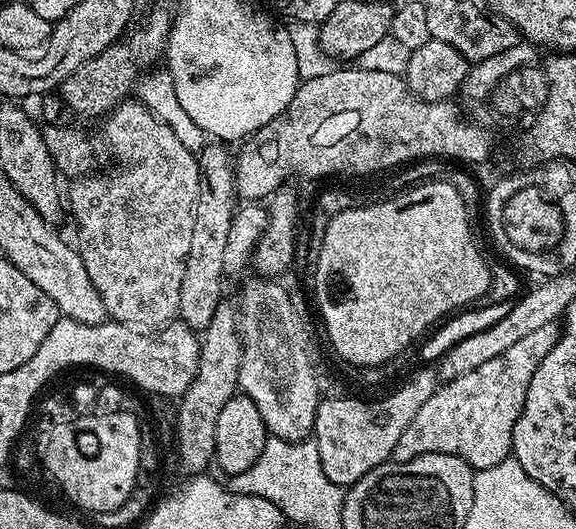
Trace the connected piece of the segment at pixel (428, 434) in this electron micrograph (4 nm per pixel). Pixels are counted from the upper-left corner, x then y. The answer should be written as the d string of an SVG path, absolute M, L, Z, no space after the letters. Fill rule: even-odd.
M558 322L546 323L519 339L519 343L507 347L503 355L495 355L495 359L475 367L475 371L444 382L431 399L419 407L415 419L407 423L407 431L403 431L399 443L395 443L392 460L410 461L419 455L442 453L463 459L475 471L503 463L513 451L515 423L523 411L531 375L535 375L539 363L547 359L551 347L555 347L560 338Z

